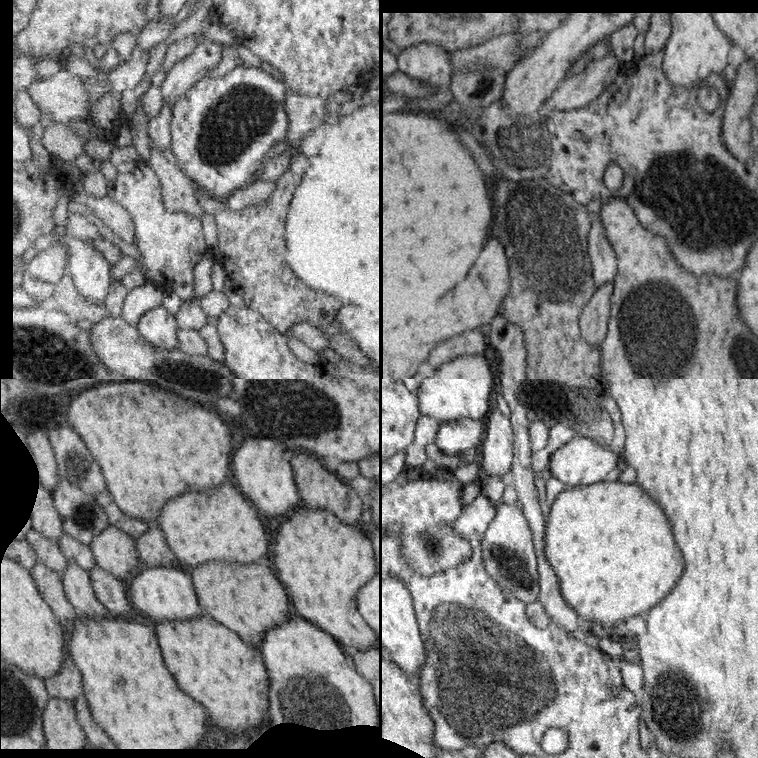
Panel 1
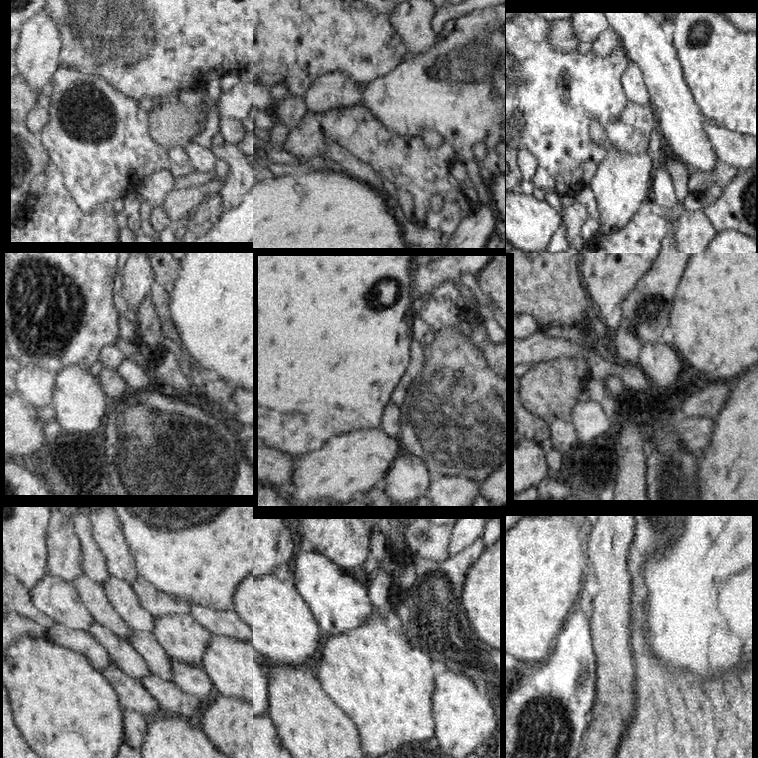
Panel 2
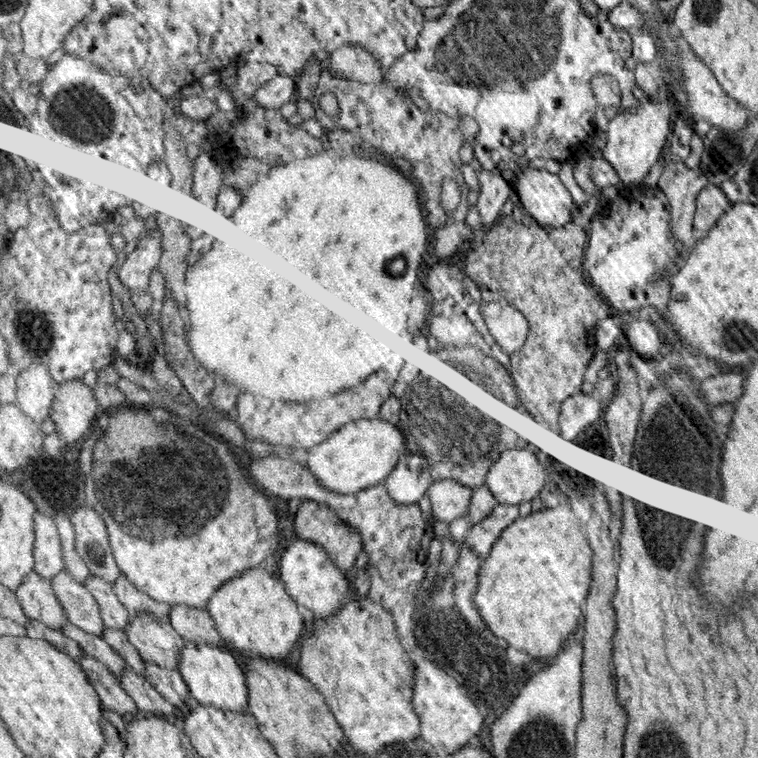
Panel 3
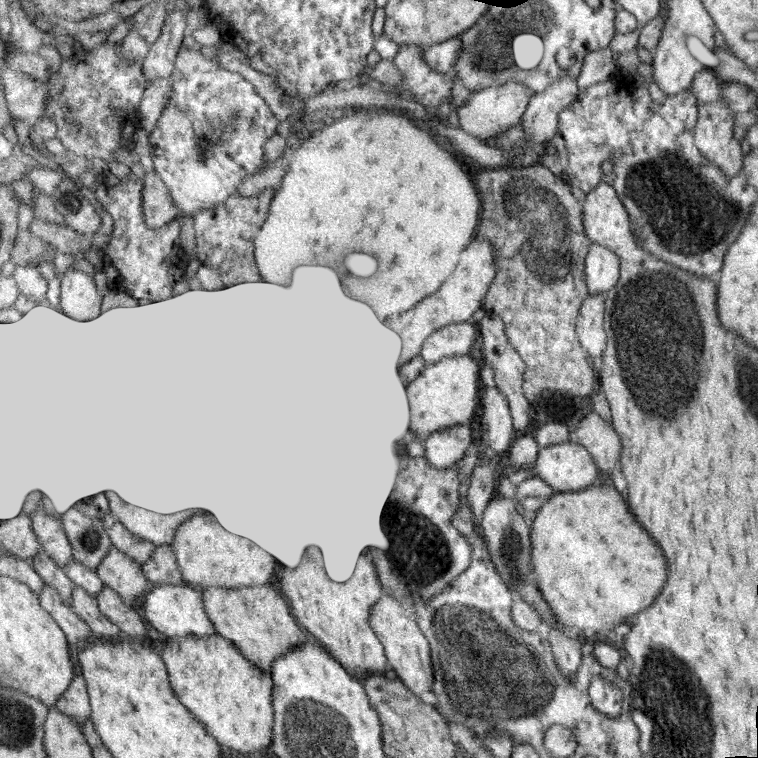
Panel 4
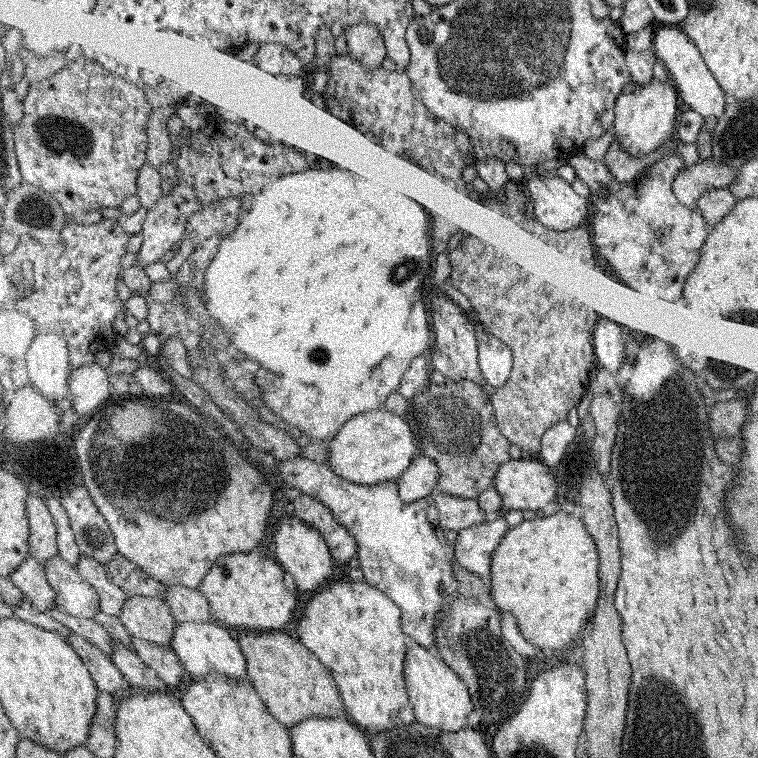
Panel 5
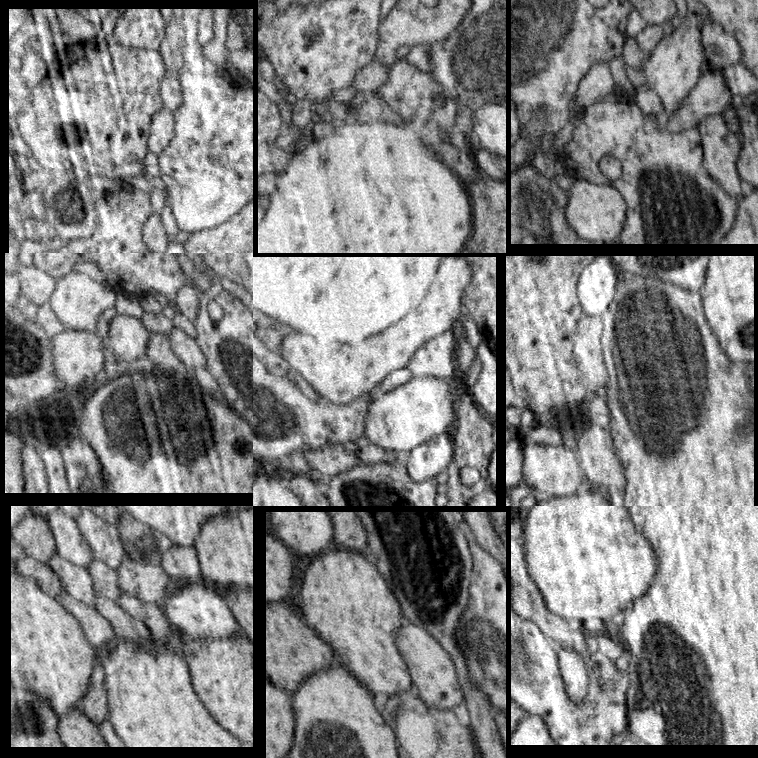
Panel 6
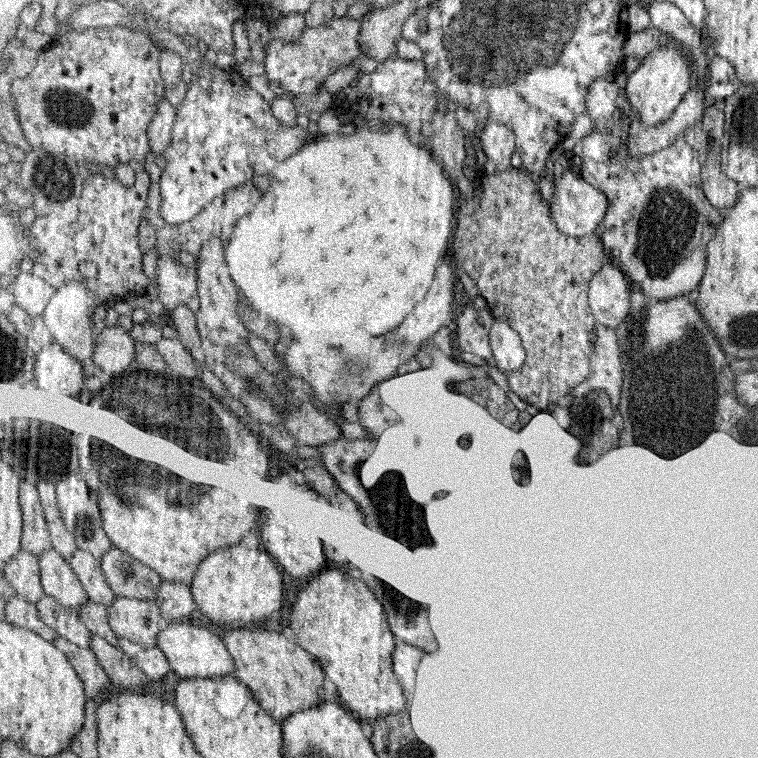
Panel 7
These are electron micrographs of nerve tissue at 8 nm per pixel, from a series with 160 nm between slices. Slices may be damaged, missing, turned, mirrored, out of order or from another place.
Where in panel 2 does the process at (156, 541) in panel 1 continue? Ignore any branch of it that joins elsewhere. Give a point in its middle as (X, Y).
(224, 622)

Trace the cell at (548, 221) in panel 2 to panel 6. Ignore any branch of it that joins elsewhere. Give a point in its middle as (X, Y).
(598, 212)

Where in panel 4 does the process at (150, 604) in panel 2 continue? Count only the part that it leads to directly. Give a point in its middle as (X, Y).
(140, 550)

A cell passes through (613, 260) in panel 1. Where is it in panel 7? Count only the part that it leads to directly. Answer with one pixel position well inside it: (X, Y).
(611, 291)

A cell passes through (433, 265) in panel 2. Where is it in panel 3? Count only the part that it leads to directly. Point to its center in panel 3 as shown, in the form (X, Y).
(495, 190)

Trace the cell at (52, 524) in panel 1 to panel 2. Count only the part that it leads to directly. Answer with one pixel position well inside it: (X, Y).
(94, 595)

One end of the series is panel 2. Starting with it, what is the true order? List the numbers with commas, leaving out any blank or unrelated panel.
2, 3, 5, 7, 6, 4, 1

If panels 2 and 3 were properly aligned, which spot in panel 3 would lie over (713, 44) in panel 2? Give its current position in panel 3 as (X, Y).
(719, 24)

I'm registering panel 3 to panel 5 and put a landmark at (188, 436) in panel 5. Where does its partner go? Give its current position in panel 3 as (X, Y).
(186, 439)

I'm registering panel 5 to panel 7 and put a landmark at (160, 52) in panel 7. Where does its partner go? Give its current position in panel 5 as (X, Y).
(149, 79)

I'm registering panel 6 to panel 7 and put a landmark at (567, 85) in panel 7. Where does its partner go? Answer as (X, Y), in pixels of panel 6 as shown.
(566, 94)

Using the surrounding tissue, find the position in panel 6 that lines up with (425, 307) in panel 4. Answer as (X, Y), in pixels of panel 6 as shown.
(416, 311)

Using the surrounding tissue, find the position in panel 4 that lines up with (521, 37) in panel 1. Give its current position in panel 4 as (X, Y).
(517, 24)

